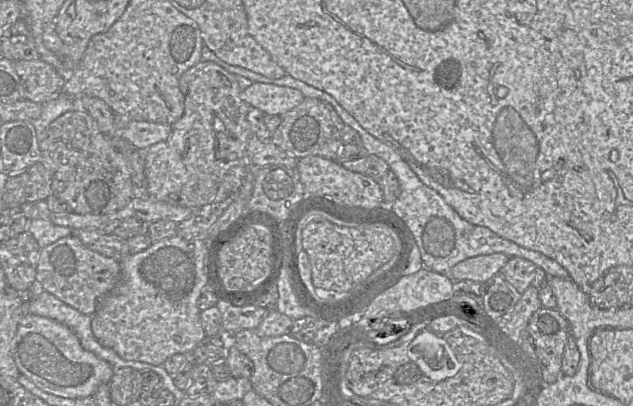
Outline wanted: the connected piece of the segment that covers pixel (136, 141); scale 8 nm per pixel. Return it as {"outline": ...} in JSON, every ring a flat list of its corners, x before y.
{"outline":[[128,121,119,135,136,149,146,150,153,144,166,140,171,134,171,125,148,121]]}

